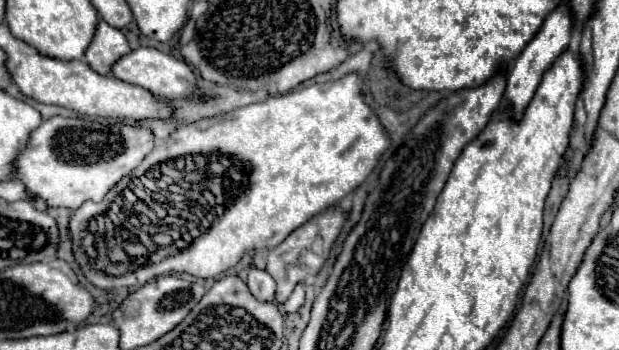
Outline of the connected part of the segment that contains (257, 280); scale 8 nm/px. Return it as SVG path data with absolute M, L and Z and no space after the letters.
M250 267L248 287L250 287L252 295L254 295L258 301L274 301L276 283L274 283L274 279L272 279L266 271L258 271L256 267Z

